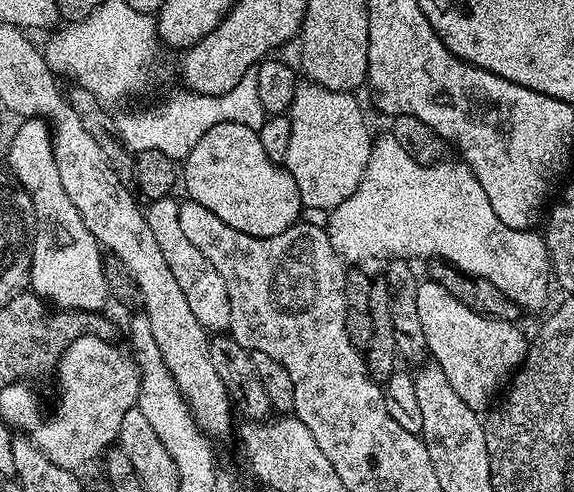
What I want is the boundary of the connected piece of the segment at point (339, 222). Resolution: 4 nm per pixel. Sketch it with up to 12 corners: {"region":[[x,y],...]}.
{"region":[[378,137],[328,211],[349,264],[444,260],[526,311],[544,237],[503,224],[461,160]]}

